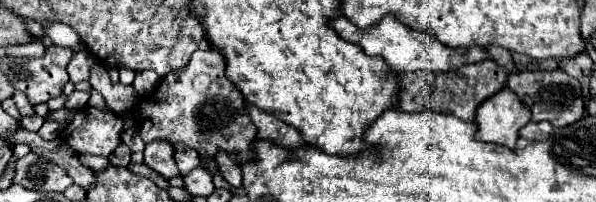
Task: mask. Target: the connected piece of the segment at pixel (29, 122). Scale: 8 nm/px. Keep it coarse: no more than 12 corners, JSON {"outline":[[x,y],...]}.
{"outline":[[29,115],[19,121],[27,131],[39,131],[43,117]]}

